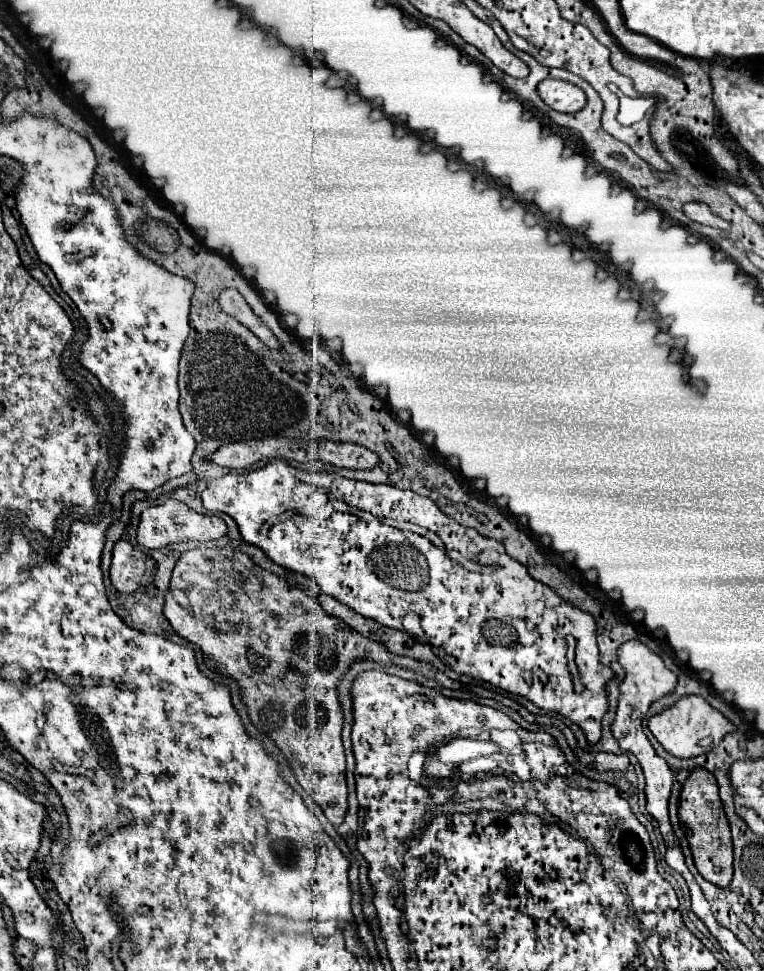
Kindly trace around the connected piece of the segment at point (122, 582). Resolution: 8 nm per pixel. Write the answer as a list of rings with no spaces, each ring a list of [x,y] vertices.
[[[128,540],[116,542],[110,566],[112,586],[124,594],[138,590],[145,572],[146,558],[146,554],[134,548]]]

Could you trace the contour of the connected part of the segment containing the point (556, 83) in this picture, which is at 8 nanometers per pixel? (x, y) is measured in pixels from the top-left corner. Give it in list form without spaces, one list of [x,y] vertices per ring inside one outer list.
[[[542,80],[538,84],[538,94],[552,110],[558,112],[578,112],[586,104],[586,94],[572,82],[564,80]]]

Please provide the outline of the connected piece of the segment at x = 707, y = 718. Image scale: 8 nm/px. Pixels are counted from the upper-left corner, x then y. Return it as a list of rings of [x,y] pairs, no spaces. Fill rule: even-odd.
[[[702,696],[680,698],[676,704],[664,708],[660,714],[652,716],[648,720],[648,728],[654,734],[654,738],[666,748],[666,752],[670,752],[678,758],[692,758],[692,756],[702,754],[702,746],[698,744],[698,740],[704,736],[712,736],[714,744],[718,744],[724,738],[724,734],[736,730],[736,726],[722,712],[718,712],[716,708],[706,704],[706,700],[702,700]]]

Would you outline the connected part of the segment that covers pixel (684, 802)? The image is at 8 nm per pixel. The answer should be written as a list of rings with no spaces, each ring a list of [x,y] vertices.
[[[694,768],[680,790],[678,818],[690,828],[690,850],[698,872],[712,884],[726,888],[732,880],[732,838],[730,826],[722,810],[718,796],[718,784],[714,776],[704,768]]]

